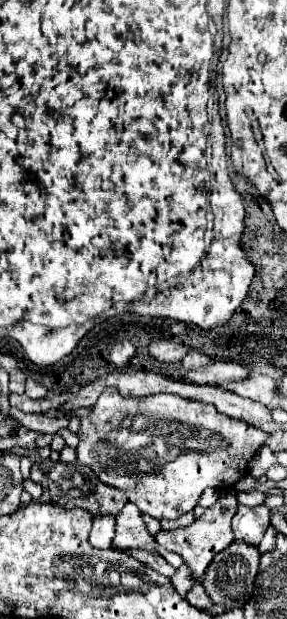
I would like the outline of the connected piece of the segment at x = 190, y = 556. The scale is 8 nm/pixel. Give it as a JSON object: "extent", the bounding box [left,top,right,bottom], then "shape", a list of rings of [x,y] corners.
{"extent":[156,491,238,575],"shape":[[[228,491],[226,497],[220,497],[212,507],[208,507],[204,511],[204,515],[200,519],[196,519],[192,525],[188,527],[180,527],[180,529],[174,529],[174,531],[164,531],[160,529],[156,533],[156,543],[162,545],[164,549],[168,551],[174,551],[174,553],[180,553],[182,559],[190,565],[190,569],[194,571],[194,575],[202,575],[206,571],[206,567],[212,563],[214,555],[220,553],[222,549],[226,549],[232,541],[234,541],[234,533],[232,533],[232,527],[230,527],[230,521],[236,513],[236,507],[238,507],[238,501],[234,497],[232,491]]]}

